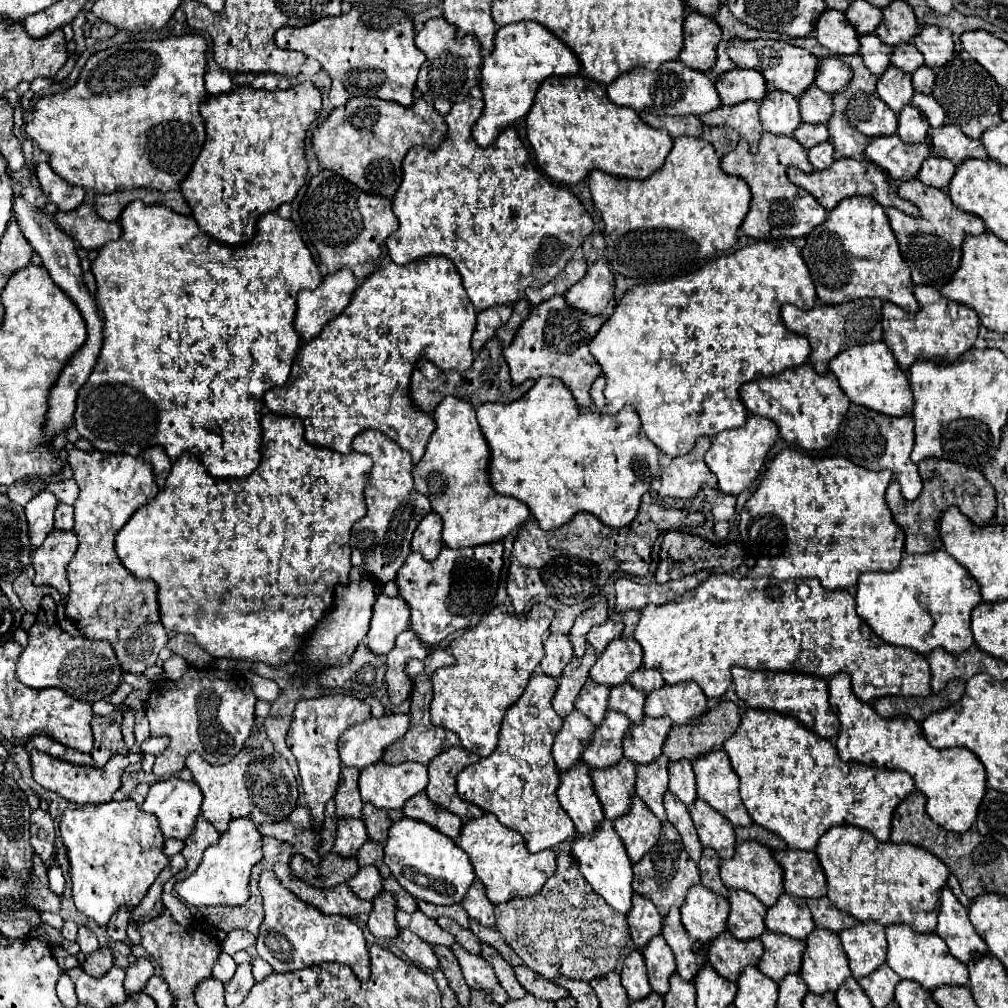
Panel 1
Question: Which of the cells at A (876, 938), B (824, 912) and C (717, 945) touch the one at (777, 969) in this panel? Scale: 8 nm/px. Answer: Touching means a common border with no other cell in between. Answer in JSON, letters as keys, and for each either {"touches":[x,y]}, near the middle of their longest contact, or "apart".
{"A":"apart","B":"apart","C":{"touches":[763,951]}}

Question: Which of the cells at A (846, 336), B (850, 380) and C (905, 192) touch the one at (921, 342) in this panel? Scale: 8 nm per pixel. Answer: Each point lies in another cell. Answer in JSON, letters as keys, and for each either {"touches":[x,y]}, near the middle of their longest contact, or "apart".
{"A":{"touches":[881,321]},"B":{"touches":[894,357]},"C":{"touches":[927,285]}}

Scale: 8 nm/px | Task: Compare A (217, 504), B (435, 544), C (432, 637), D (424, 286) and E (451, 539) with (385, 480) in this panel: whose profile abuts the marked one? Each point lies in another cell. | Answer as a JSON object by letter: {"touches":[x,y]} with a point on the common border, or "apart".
{"A":{"touches":[364,500]},"B":{"touches":[415,530]},"C":{"touches":[402,565]},"D":{"touches":[387,437]},"E":{"touches":[418,491]}}

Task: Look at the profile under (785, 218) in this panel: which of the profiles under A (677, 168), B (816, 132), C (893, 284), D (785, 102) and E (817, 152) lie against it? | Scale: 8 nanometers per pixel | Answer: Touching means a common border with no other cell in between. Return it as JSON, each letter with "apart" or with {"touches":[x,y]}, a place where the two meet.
{"A":{"touches":[747,185]},"B":{"touches":[799,143]},"C":{"touches":[819,224]},"D":{"touches":[777,134]},"E":{"touches":[810,161]}}

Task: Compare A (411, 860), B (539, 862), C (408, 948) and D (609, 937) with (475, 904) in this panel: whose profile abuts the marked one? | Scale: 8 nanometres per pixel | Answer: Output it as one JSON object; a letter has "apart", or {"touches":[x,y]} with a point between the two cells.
{"A":{"touches":[467,890]},"B":{"touches":[485,891]},"C":"apart","D":{"touches":[494,915]}}

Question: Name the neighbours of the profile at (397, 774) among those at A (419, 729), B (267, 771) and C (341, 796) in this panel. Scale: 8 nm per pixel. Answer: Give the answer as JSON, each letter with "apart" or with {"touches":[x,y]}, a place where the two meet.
{"A":{"touches":[404,761]},"B":"apart","C":{"touches":[359,788]}}

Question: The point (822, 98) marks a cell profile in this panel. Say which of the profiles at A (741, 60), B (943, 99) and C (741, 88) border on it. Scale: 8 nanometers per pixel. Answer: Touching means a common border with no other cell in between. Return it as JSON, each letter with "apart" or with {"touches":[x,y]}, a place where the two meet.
{"A":{"touches":[805,90]},"B":"apart","C":"apart"}

